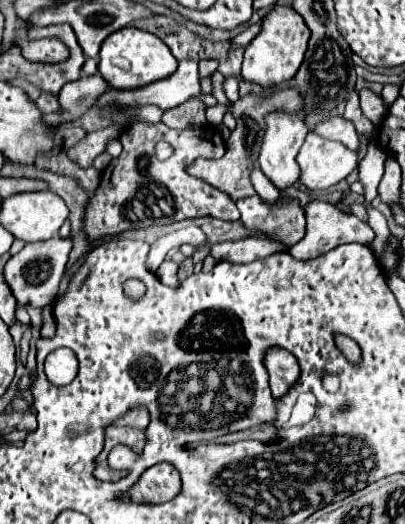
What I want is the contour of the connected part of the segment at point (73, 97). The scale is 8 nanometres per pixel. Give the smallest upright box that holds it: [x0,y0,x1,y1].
[43,73,109,127]

